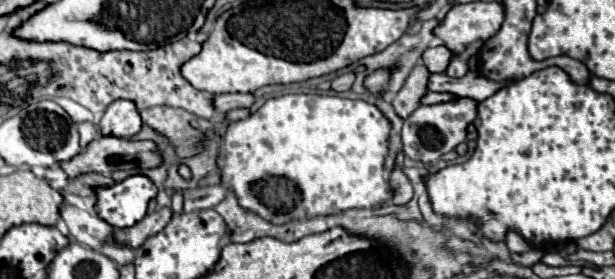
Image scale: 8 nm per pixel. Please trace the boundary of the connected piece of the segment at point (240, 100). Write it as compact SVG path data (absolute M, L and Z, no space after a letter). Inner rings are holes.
M219 94L213 96L213 104L219 112L227 112L233 108L251 108L255 104L253 94Z

